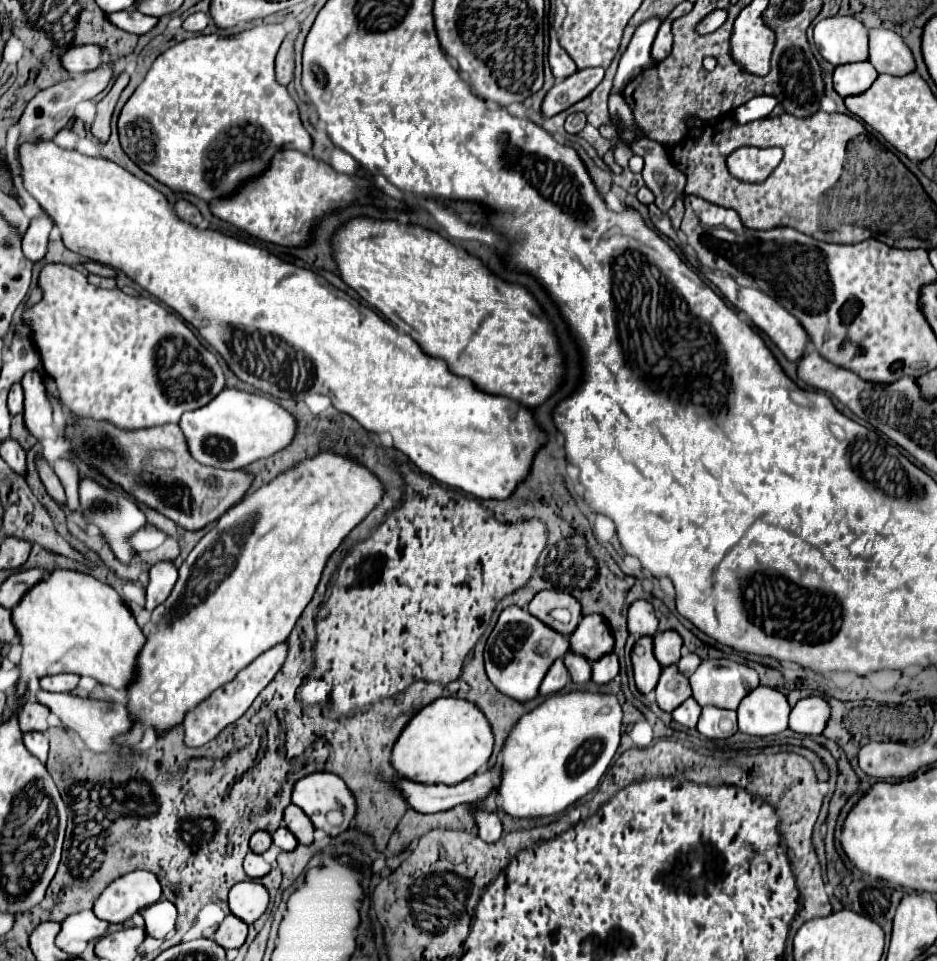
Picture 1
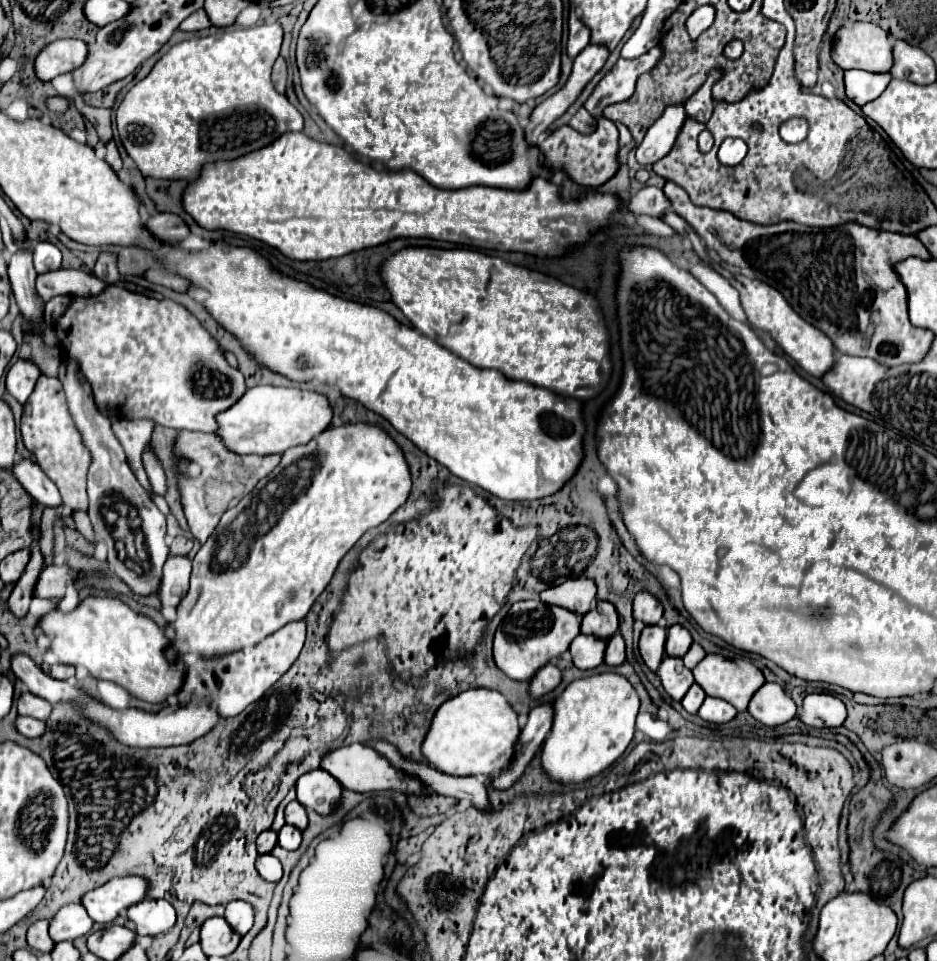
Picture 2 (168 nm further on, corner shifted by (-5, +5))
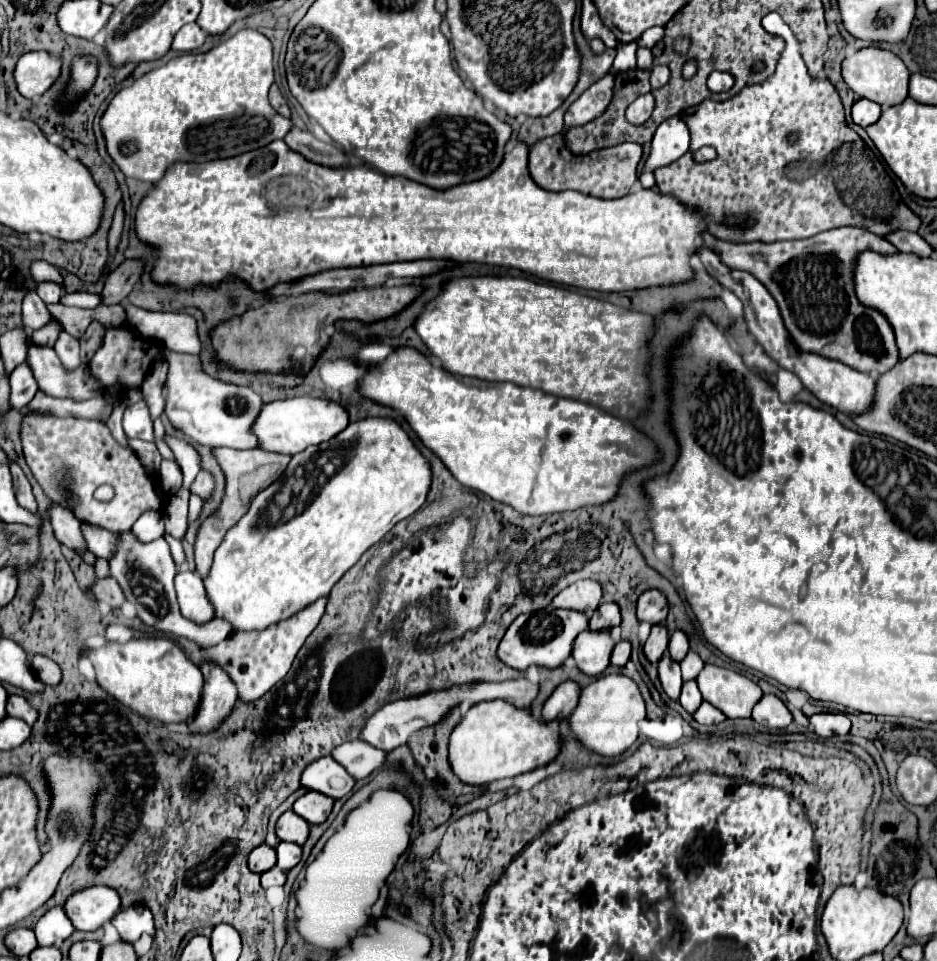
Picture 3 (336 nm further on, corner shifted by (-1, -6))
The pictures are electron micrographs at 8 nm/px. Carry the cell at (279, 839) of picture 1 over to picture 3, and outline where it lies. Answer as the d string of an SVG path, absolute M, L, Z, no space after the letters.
M280 842L276 852L277 862L274 868L282 872L292 870L300 862L300 858L302 858L302 848L298 844L290 844L290 842Z

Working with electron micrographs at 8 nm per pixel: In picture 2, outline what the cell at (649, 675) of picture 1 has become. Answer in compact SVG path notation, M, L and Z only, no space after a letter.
M658 625L644 627L638 649L650 671L658 671L658 667L664 659L664 641L666 641L666 629L662 629Z

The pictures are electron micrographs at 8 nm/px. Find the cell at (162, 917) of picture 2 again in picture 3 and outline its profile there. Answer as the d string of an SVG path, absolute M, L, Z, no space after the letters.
M134 904L126 910L120 910L112 918L112 926L118 930L118 934L126 942L134 942L142 934L154 936L154 918L152 918L150 908L144 904Z

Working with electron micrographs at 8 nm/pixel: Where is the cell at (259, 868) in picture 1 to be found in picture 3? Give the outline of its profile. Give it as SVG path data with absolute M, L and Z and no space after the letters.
M272 868L270 872L262 874L262 886L270 888L270 886L284 886L286 884L286 872L280 872L276 868Z

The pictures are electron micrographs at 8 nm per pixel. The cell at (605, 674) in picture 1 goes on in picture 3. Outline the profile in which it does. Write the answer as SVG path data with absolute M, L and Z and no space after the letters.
M620 640L620 642L614 646L614 652L612 652L610 662L612 662L614 666L622 668L622 666L628 662L630 654L632 654L632 644L630 644L628 640Z

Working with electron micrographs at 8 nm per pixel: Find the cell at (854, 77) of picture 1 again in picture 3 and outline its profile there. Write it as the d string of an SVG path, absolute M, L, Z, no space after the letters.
M858 100L852 106L852 120L854 120L854 124L858 124L862 128L876 124L880 120L880 116L882 116L882 108L870 100Z

